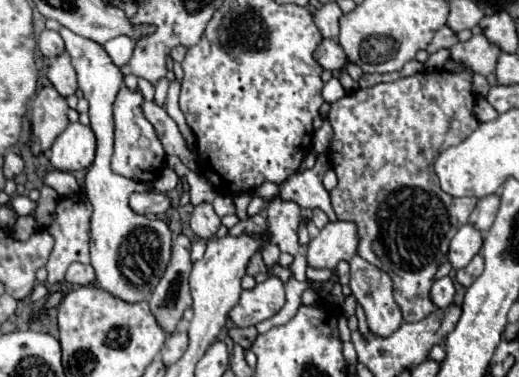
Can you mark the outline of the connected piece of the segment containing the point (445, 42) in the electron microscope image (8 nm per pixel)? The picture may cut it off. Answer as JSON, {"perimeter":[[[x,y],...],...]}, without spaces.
{"perimeter":[[[442,26],[442,28],[436,32],[434,40],[430,42],[430,46],[428,46],[426,50],[432,54],[432,52],[436,52],[436,50],[440,50],[440,48],[450,48],[450,46],[454,46],[454,42],[458,42],[456,32],[450,30],[448,26]]]}

